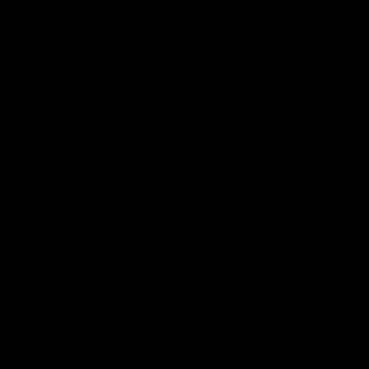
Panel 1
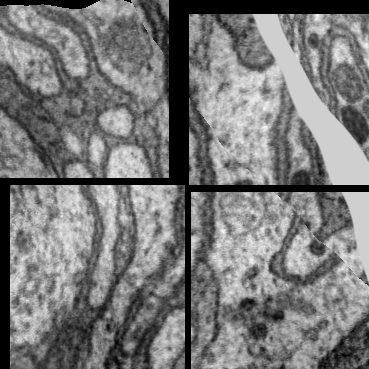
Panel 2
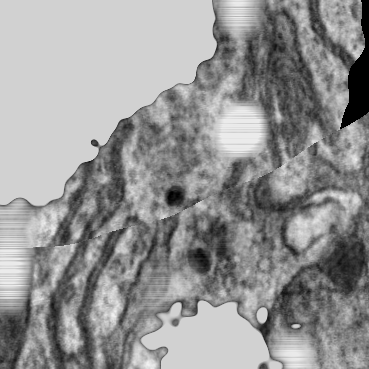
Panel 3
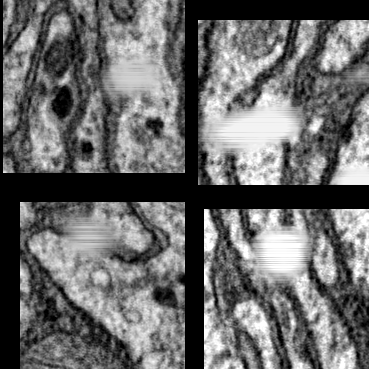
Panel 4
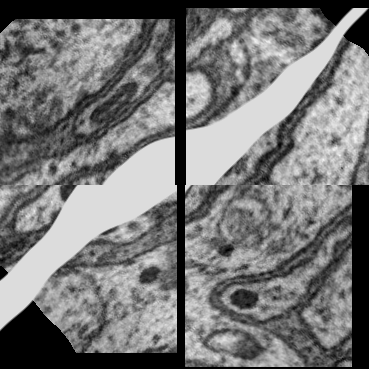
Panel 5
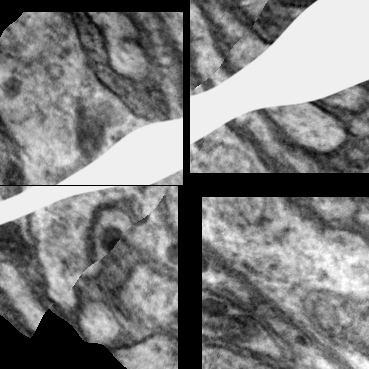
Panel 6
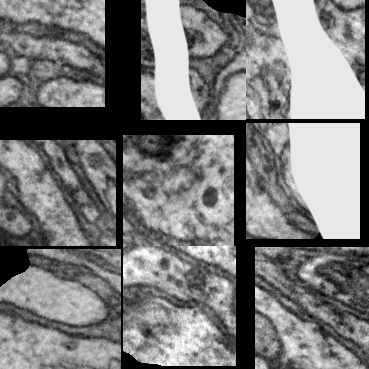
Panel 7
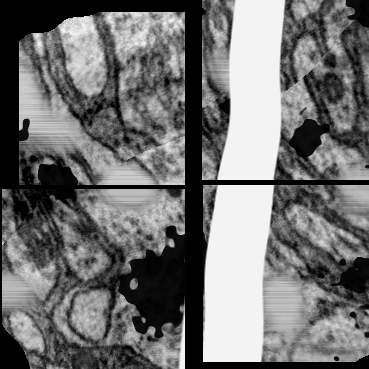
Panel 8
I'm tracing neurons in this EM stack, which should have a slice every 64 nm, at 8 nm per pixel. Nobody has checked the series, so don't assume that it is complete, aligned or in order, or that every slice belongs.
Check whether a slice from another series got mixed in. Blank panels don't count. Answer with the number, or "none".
none

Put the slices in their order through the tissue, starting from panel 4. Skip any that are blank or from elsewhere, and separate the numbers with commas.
4, 2, 6, 5, 3, 7, 8

